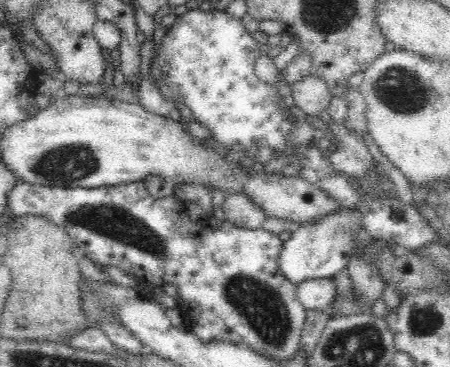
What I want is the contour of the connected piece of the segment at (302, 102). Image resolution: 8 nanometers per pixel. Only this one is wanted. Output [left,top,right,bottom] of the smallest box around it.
[291,73,334,116]

